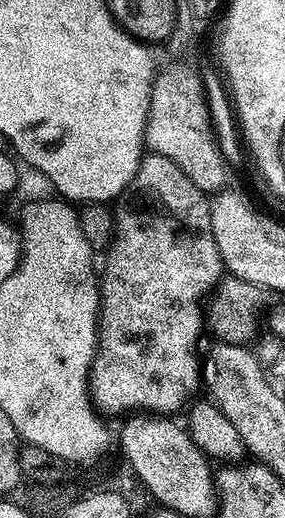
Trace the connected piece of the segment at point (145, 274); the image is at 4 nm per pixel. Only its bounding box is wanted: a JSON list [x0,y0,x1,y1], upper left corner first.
[89,153,225,416]

